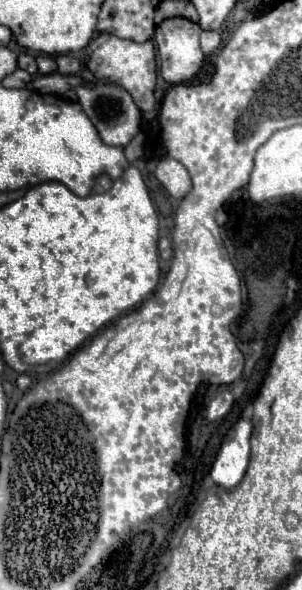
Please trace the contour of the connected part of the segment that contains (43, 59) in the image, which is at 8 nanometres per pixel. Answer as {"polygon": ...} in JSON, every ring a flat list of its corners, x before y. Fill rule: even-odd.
{"polygon":[[38,56,36,62,38,62,40,74,54,74,56,72,56,62,52,56]]}

